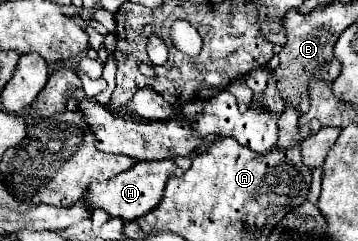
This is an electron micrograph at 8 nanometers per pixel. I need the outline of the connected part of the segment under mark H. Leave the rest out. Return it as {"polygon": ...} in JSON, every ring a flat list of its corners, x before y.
{"polygon":[[164,159,164,161,138,161,134,167,130,167,128,171,118,173,114,179,108,179,104,183,94,183,88,191,86,203,90,207,98,207,108,211,110,215,116,215,124,221,134,221,136,217,146,215,146,211,152,211,162,195,164,195,164,187,166,181,172,175,182,175,184,171,172,161,172,159]]}

